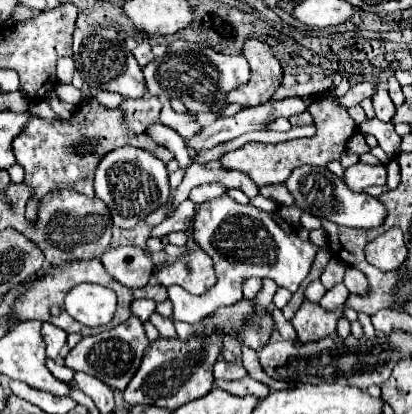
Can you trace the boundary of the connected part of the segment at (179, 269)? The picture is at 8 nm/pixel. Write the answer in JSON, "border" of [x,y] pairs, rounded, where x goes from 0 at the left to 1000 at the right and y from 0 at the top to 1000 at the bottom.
{"border":[[[468,527],[454,531],[449,560],[454,560],[454,609],[439,614],[425,633],[381,638],[371,667],[396,691],[434,686],[459,710],[498,710],[498,700],[517,696],[527,681],[517,628],[468,580]]]}

